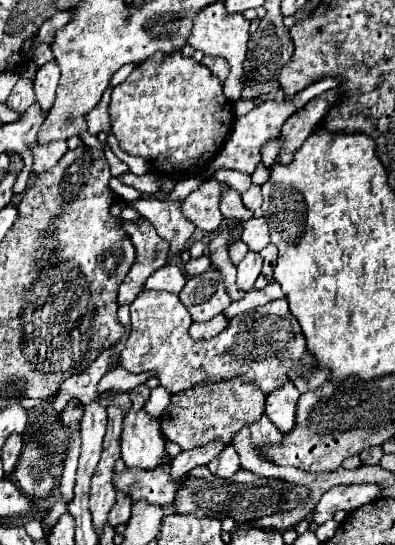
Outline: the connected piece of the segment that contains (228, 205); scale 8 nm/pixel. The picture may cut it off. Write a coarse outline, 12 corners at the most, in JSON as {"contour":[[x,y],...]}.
{"contour":[[223,187],[221,213],[225,219],[247,221],[245,209],[241,195]]}

